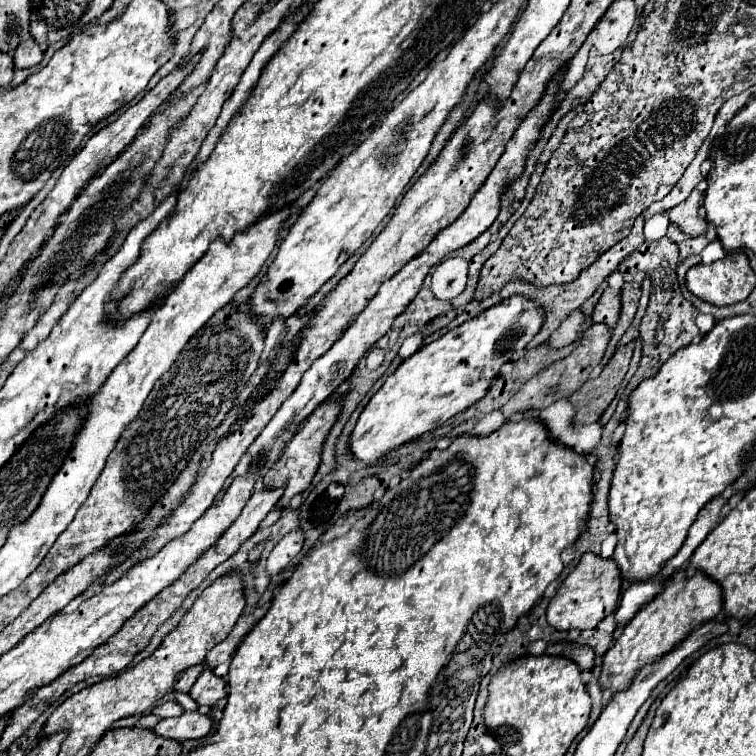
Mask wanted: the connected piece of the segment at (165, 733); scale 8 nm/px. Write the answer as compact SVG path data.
M184 712L176 718L164 718L154 728L156 734L162 738L172 740L190 740L190 738L204 738L212 728L212 720L200 712Z

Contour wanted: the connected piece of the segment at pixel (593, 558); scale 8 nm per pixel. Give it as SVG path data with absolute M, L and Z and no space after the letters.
M592 552L582 554L580 562L568 574L568 578L558 588L556 596L548 604L548 624L556 630L588 630L596 628L606 616L610 616L620 602L620 568L614 560L606 560Z

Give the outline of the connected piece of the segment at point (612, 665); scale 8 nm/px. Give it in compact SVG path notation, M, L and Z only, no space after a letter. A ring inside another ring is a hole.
M702 572L694 574L692 578L672 578L664 584L664 590L646 604L624 628L622 636L616 644L604 654L602 674L598 684L602 690L610 690L618 694L628 690L634 676L648 664L658 662L664 654L672 652L692 630L706 624L708 620L716 620L722 610L722 588Z

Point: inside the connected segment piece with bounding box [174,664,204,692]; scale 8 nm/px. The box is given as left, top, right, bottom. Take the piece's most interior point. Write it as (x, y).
(184, 680)

